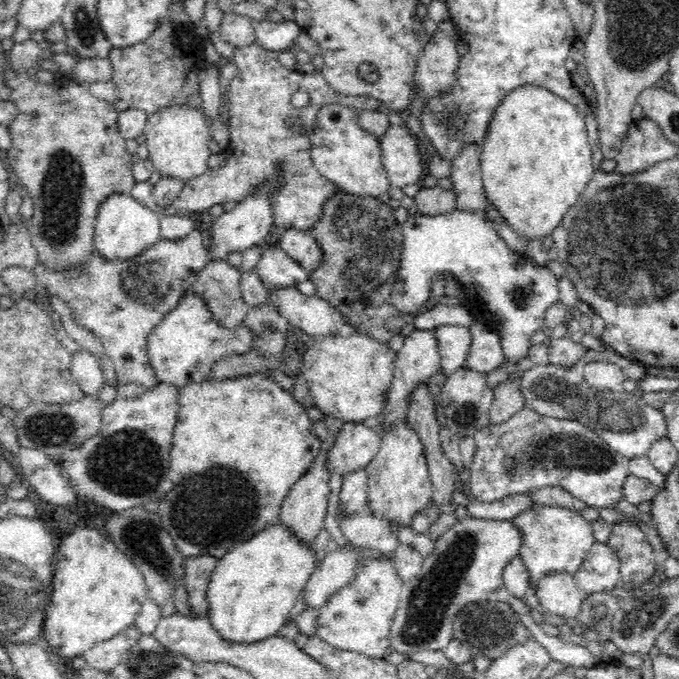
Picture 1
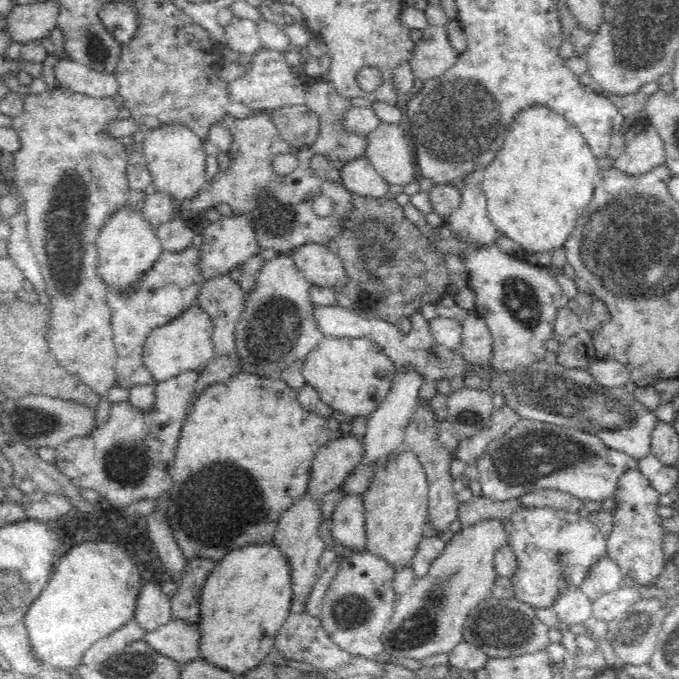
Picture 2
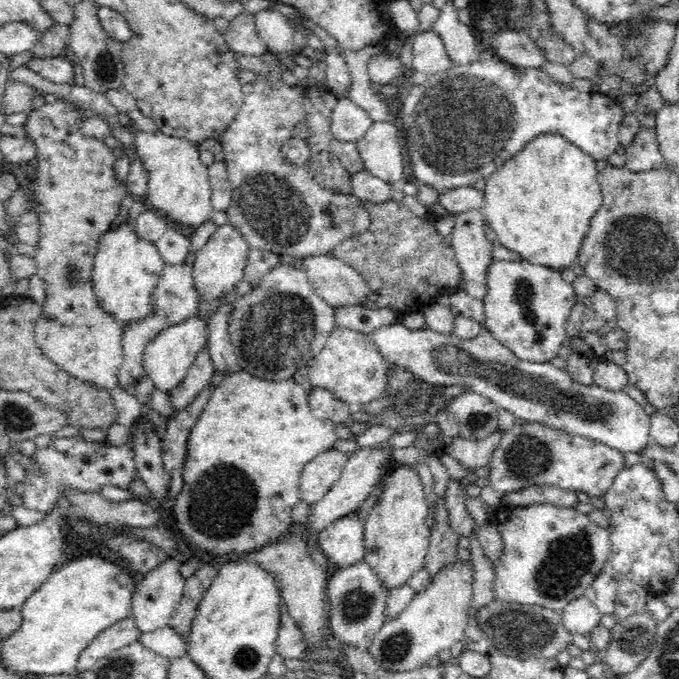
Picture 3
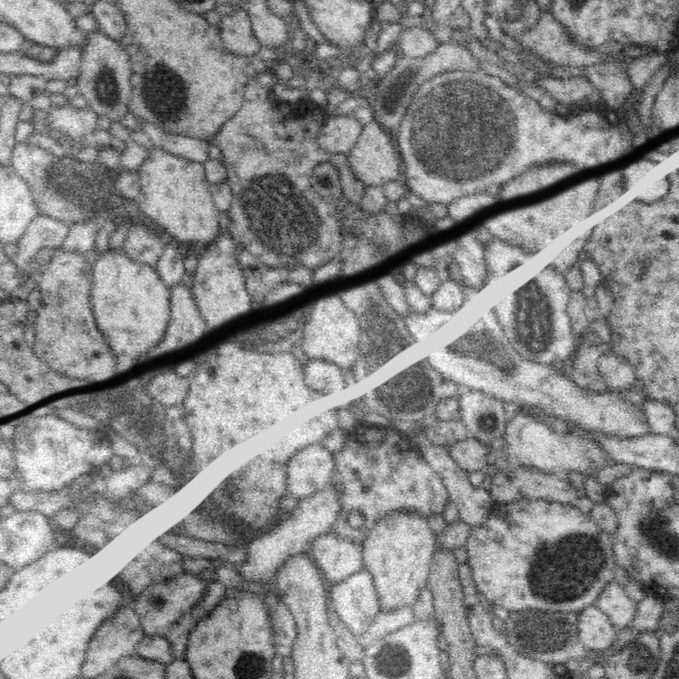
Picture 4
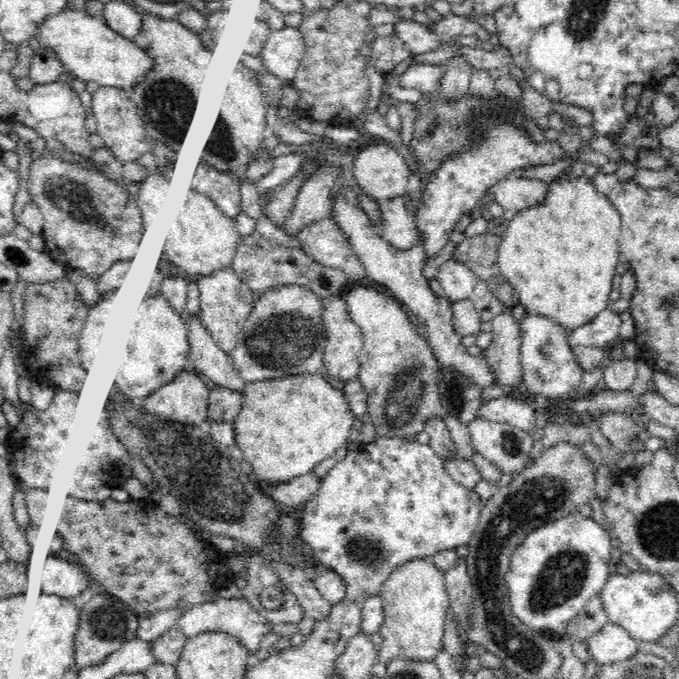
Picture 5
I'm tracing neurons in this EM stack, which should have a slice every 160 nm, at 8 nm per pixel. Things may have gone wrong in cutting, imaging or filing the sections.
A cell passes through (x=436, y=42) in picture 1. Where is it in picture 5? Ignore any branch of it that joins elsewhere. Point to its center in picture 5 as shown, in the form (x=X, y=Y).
(x=420, y=41)

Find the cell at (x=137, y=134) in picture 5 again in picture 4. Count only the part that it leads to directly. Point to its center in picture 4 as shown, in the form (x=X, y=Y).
(x=106, y=79)

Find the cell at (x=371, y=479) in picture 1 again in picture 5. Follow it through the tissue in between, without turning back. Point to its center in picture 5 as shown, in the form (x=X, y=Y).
(x=416, y=598)

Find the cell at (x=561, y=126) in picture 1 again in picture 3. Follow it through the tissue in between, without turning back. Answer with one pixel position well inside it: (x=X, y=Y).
(x=541, y=203)

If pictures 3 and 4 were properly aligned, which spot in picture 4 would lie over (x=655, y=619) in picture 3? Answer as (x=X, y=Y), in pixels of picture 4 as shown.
(x=658, y=622)

